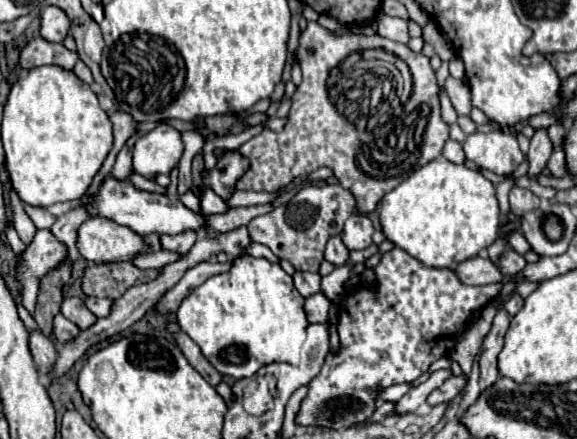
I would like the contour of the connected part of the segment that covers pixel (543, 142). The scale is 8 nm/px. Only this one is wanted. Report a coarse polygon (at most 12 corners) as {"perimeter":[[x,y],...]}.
{"perimeter":[[536,129],[528,151],[528,177],[542,173],[554,145],[546,129]]}

